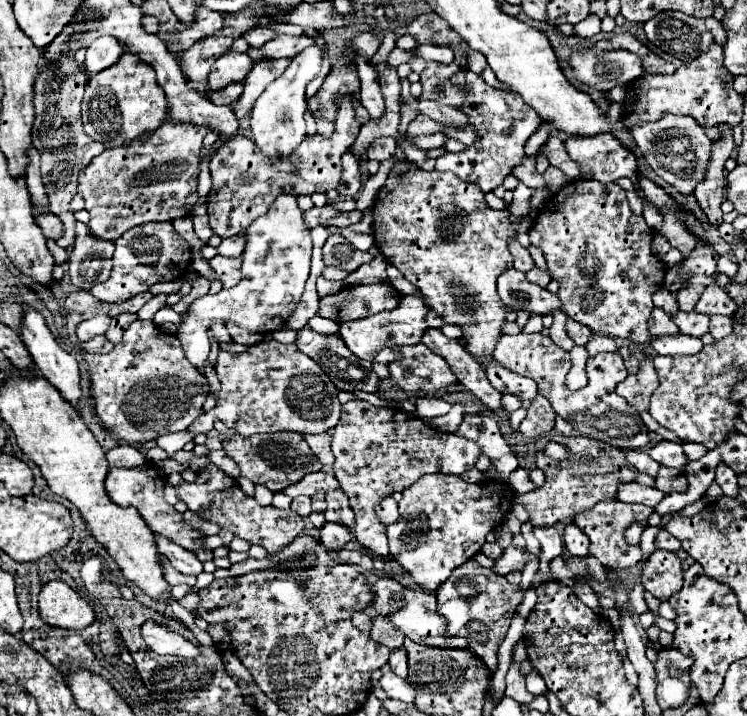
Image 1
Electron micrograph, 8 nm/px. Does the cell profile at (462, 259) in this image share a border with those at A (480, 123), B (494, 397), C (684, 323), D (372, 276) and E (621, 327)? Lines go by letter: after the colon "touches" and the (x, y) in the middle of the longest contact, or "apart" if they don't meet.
A: touches (461, 179)
B: touches (469, 353)
C: apart
D: touches (384, 257)
E: touches (531, 223)

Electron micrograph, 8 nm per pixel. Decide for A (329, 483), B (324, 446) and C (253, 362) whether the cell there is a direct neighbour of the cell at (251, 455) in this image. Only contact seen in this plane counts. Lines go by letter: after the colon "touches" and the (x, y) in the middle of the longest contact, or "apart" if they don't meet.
A: touches (302, 478)
B: touches (312, 452)
C: touches (270, 432)

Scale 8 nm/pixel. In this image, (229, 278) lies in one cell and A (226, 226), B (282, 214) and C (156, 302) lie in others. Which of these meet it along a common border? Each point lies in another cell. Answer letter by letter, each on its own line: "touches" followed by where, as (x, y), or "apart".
A: apart
B: touches (240, 278)
C: apart

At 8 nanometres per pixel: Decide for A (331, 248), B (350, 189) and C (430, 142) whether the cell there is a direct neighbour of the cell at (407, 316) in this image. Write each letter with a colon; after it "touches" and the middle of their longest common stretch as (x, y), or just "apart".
A: apart
B: apart
C: apart

